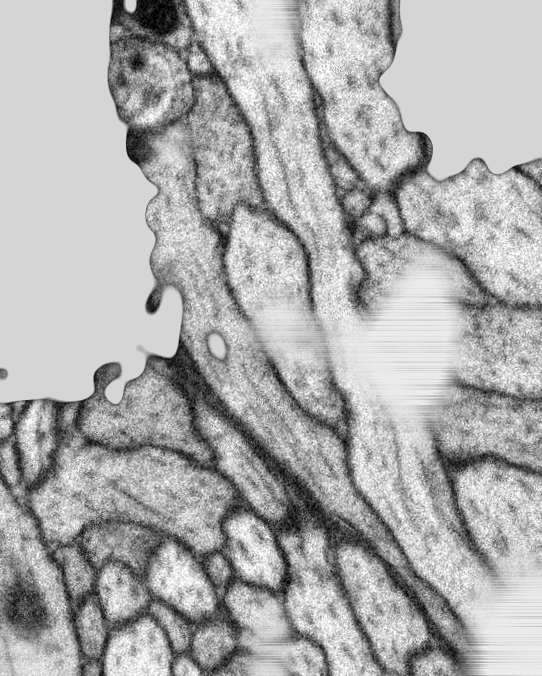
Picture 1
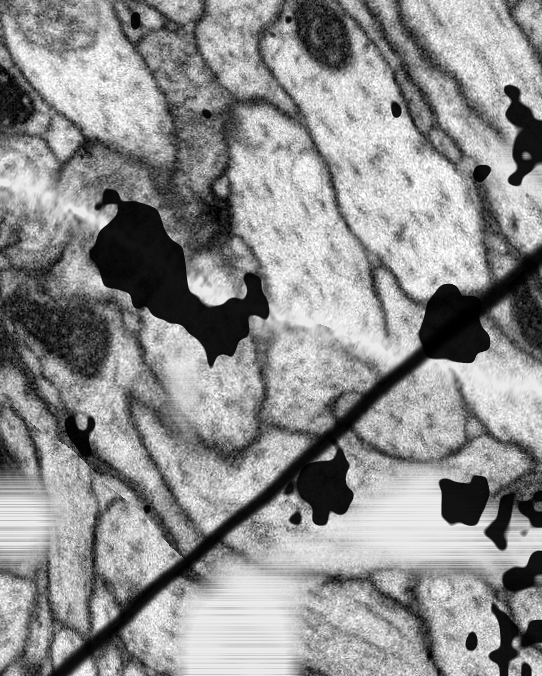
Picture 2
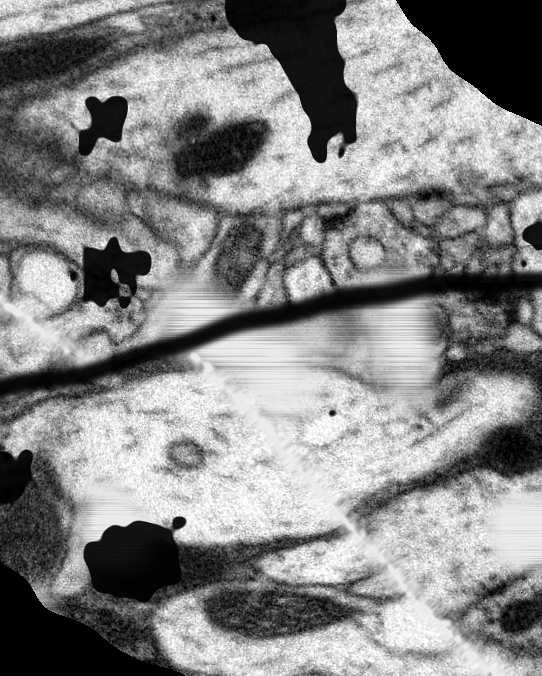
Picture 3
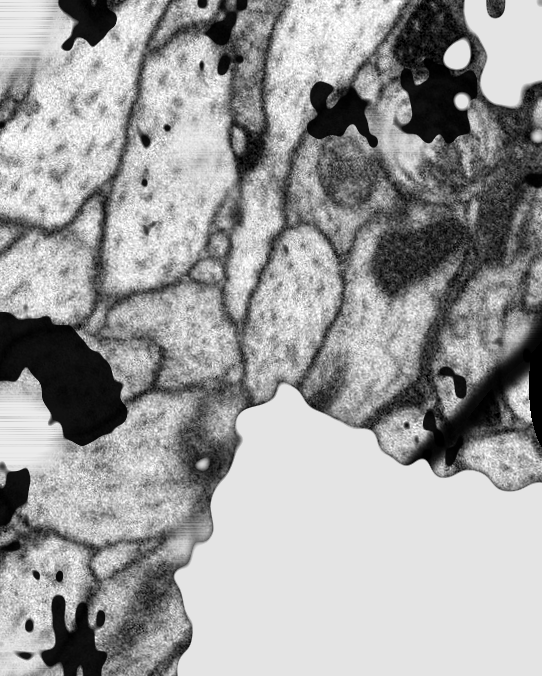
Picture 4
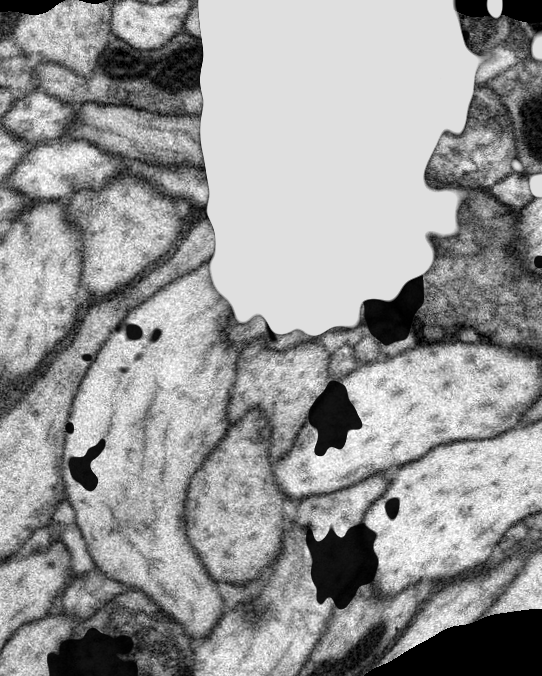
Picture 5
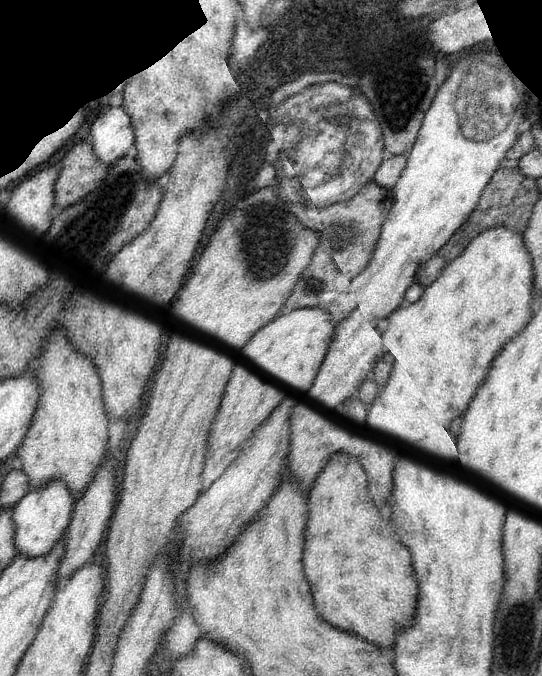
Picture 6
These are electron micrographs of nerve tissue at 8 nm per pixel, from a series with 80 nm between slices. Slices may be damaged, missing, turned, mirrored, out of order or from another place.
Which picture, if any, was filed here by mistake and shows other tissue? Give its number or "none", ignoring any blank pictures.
3

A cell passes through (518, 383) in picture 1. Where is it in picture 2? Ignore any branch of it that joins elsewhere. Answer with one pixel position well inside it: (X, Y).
(401, 407)

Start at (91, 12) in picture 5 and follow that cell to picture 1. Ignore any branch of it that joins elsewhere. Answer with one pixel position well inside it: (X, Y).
(93, 485)

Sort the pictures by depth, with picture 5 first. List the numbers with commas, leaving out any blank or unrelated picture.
5, 2, 4, 6, 1

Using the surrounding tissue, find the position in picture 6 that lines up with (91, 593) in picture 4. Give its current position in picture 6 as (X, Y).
(171, 674)

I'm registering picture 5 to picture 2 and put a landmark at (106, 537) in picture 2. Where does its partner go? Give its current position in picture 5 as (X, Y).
(141, 179)

